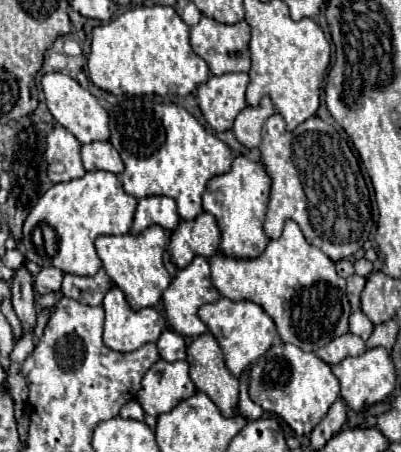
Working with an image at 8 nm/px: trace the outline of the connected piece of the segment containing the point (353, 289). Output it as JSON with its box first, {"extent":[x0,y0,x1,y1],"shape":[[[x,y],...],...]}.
{"extent":[348,274,366,310],"shape":[[[354,274],[348,278],[348,298],[350,298],[350,304],[352,304],[352,310],[358,310],[360,308],[360,294],[362,294],[362,288],[366,284],[366,278]]]}

